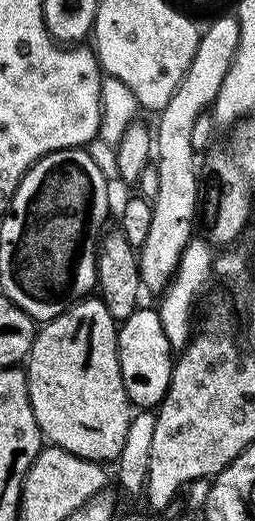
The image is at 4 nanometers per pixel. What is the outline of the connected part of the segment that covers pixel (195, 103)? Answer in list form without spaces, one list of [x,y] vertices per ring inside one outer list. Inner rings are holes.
[[[235,16],[220,17],[207,30],[200,34],[200,42],[196,48],[194,59],[183,76],[182,83],[175,89],[169,103],[164,109],[159,110],[158,125],[154,127],[154,164],[158,171],[160,187],[155,199],[151,202],[152,220],[150,222],[146,241],[138,249],[139,273],[141,286],[148,292],[163,294],[169,282],[174,278],[176,269],[180,265],[181,255],[185,247],[193,238],[192,223],[198,203],[198,181],[194,171],[194,156],[196,150],[190,140],[191,132],[194,131],[194,123],[216,100],[218,89],[226,77],[230,63],[233,61],[234,51],[238,49],[238,23]]]

